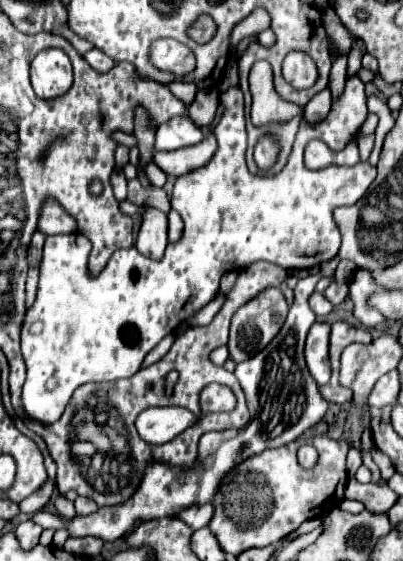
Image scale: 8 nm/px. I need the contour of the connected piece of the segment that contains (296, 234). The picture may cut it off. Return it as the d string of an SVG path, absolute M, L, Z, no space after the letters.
M359 76L347 80L345 92L333 104L329 116L309 126L301 120L301 128L297 132L293 150L289 154L287 164L275 176L253 176L245 164L247 150L247 132L245 132L245 112L243 112L243 92L233 86L221 94L221 104L225 108L219 124L213 134L217 138L217 152L199 170L193 170L185 176L179 176L171 194L171 206L181 214L185 222L183 236L177 244L169 244L163 260L155 262L149 258L139 258L139 252L131 246L127 250L117 250L109 264L97 278L91 278L87 272L87 248L91 248L89 240L83 234L55 234L47 236L43 246L43 258L39 266L39 286L33 306L25 314L25 322L21 326L21 354L27 366L27 380L23 386L23 406L27 414L41 422L53 424L61 418L71 394L77 386L87 382L109 382L119 378L129 378L141 368L143 358L155 348L167 334L189 328L183 324L193 312L209 304L219 292L227 294L227 290L235 282L235 272L225 274L227 270L241 270L251 262L265 260L273 262L287 270L311 268L315 264L327 262L337 256L341 246L341 232L333 220L333 210L339 206L355 204L369 188L375 178L349 178L349 176L323 176L321 170L309 170L303 164L303 148L311 140L321 140L329 148L343 150L359 132L361 124L367 118L365 104L365 84Z

